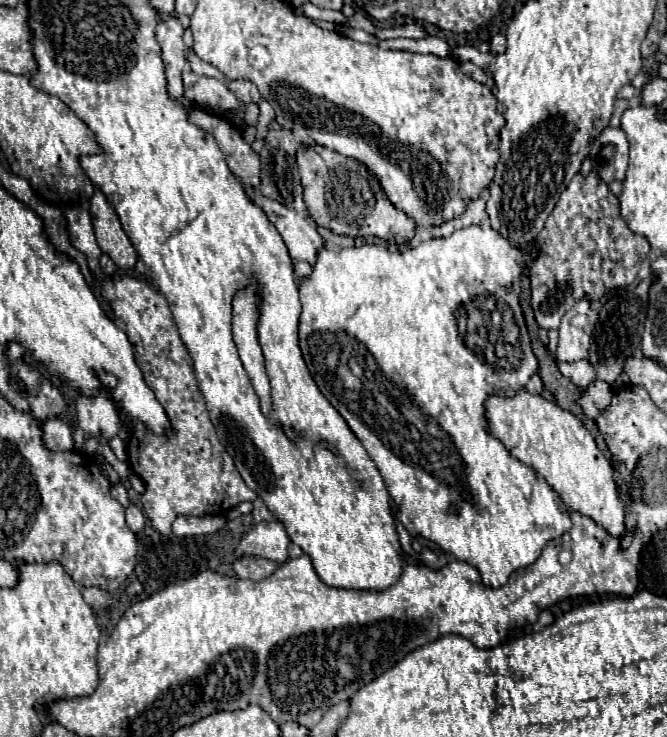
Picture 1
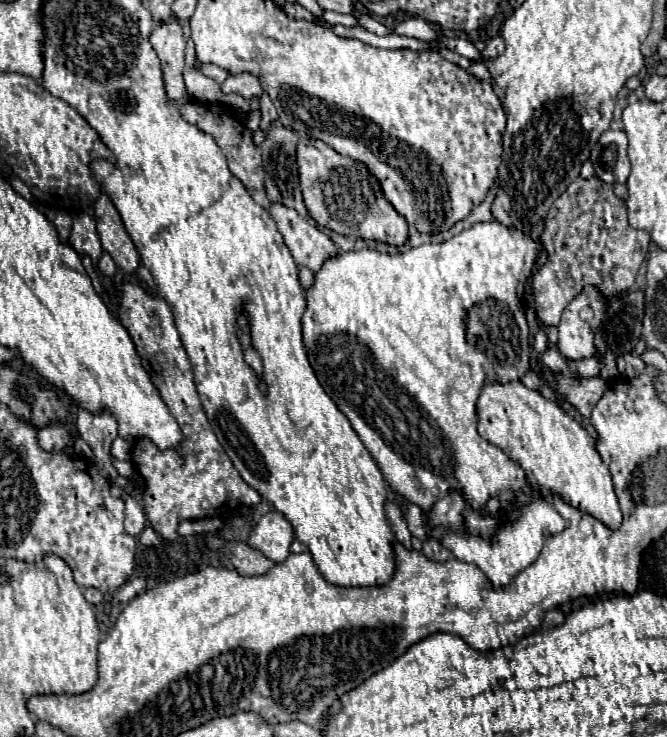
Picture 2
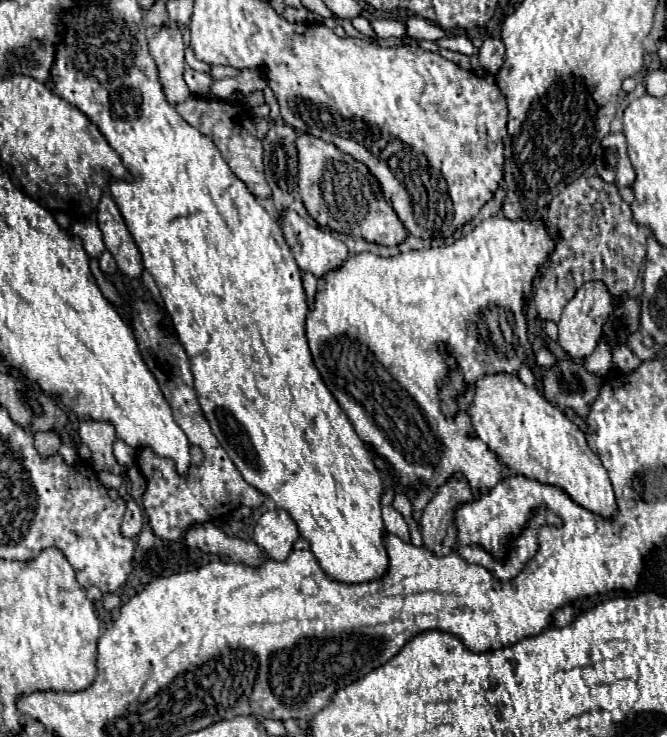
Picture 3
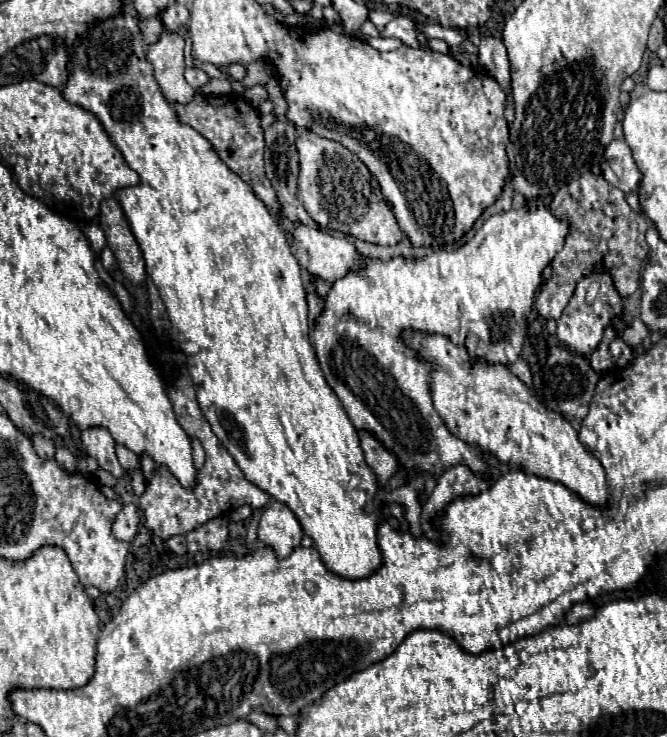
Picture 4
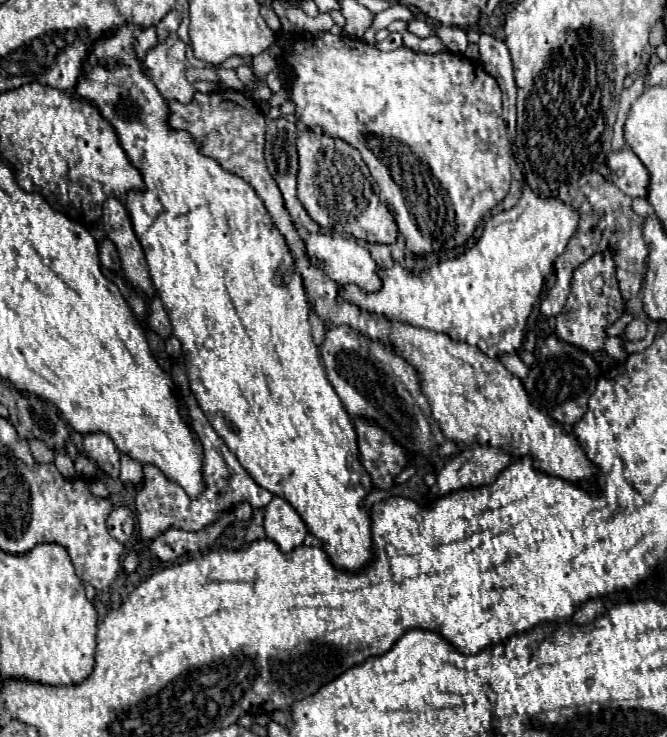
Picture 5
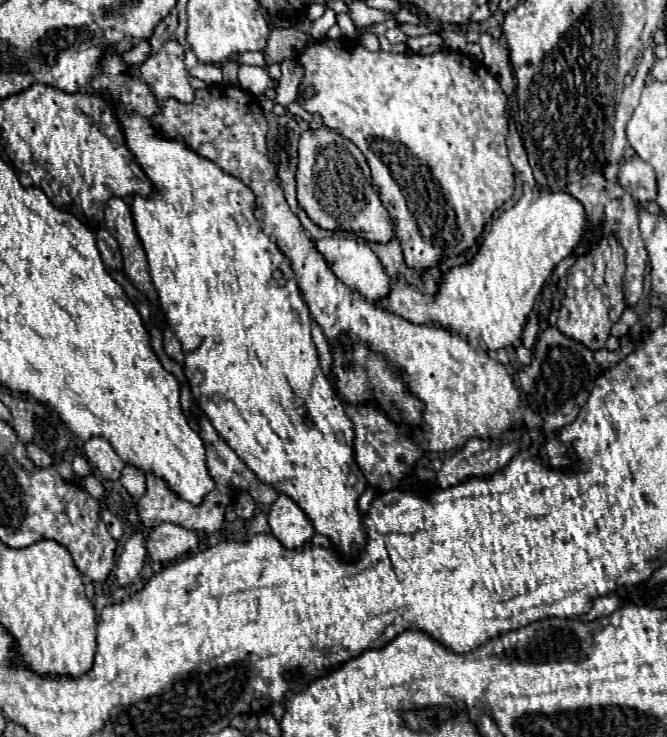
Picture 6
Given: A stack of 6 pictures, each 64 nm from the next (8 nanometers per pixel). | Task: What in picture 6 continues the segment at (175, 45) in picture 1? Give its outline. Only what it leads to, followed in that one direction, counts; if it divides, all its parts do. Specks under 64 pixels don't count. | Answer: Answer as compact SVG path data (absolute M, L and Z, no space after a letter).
M174 38L140 66L140 80L150 86L158 102L166 98L176 98L178 102L194 100L194 88L188 84L184 66L184 48Z

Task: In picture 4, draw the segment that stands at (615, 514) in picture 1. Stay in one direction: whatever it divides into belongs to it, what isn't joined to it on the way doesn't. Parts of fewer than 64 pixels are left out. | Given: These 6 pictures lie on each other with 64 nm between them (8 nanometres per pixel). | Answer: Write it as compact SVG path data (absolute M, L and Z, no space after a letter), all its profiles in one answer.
M402 330L402 338L418 358L432 364L430 394L436 412L446 428L470 446L478 446L494 454L510 468L524 468L540 478L564 484L582 500L594 506L610 502L610 492L602 464L586 452L578 440L578 432L560 414L544 408L530 388L520 382L504 364L472 362L464 346L452 344L442 334L426 334L418 330Z

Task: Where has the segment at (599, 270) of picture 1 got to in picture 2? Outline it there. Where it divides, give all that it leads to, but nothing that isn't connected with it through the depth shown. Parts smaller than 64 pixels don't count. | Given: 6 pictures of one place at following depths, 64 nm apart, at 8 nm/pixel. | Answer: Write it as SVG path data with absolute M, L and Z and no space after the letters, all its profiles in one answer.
M576 178L566 192L554 200L546 214L544 232L540 236L548 262L532 276L536 316L546 326L558 326L562 310L584 286L596 286L606 296L628 290L646 258L650 234L628 224L624 200L614 196L614 186L600 178Z

